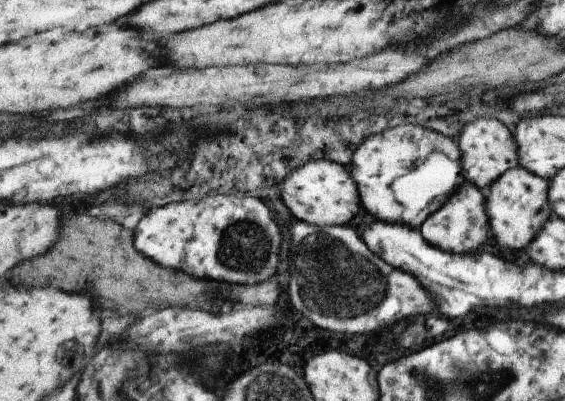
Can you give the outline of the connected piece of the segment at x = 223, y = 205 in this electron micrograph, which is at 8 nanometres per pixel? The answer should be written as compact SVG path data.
M238 194L206 196L202 201L184 200L160 206L143 216L133 232L133 245L164 267L182 269L198 279L214 279L228 283L260 283L270 279L278 267L282 235L277 220L264 202L256 197Z

